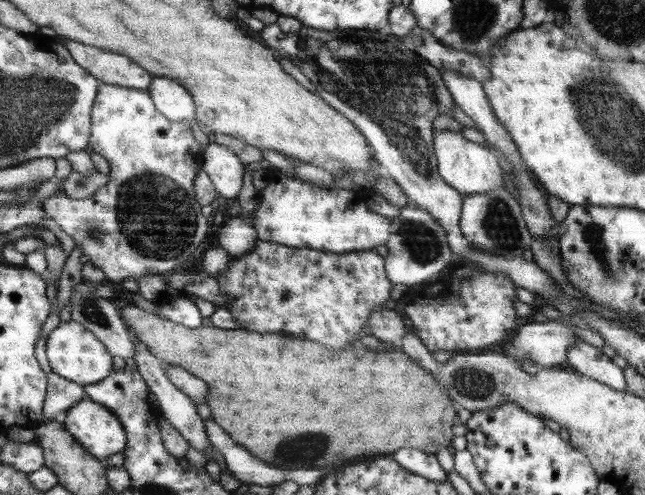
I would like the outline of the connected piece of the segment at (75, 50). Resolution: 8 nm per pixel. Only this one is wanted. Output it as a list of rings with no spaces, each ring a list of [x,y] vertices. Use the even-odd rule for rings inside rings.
[[[72,40],[68,42],[68,46],[74,58],[78,58],[78,63],[82,62],[81,66],[103,83],[145,91],[152,84],[152,76],[126,56]]]

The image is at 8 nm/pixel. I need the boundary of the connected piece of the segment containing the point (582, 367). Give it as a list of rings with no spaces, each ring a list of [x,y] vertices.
[[[576,340],[568,348],[566,365],[572,367],[578,373],[588,375],[598,382],[606,383],[617,391],[626,391],[626,380],[623,368],[616,365],[610,357],[602,353],[602,350],[582,340]]]

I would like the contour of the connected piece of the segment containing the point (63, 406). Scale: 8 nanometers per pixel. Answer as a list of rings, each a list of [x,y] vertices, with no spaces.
[[[52,370],[49,374],[49,394],[44,418],[62,419],[71,408],[86,398],[88,398],[88,393],[84,385],[72,382]]]

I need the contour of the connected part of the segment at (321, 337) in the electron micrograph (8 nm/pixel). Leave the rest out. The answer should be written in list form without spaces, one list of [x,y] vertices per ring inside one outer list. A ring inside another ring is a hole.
[[[270,241],[254,244],[254,250],[246,256],[236,256],[230,260],[228,273],[217,280],[227,301],[224,307],[240,321],[240,328],[260,334],[266,332],[284,332],[300,338],[314,338],[330,348],[344,348],[348,342],[362,333],[362,326],[368,324],[374,308],[382,309],[384,302],[390,298],[390,278],[386,275],[385,258],[372,251],[352,251],[334,254],[332,251],[299,249],[279,245]]]

